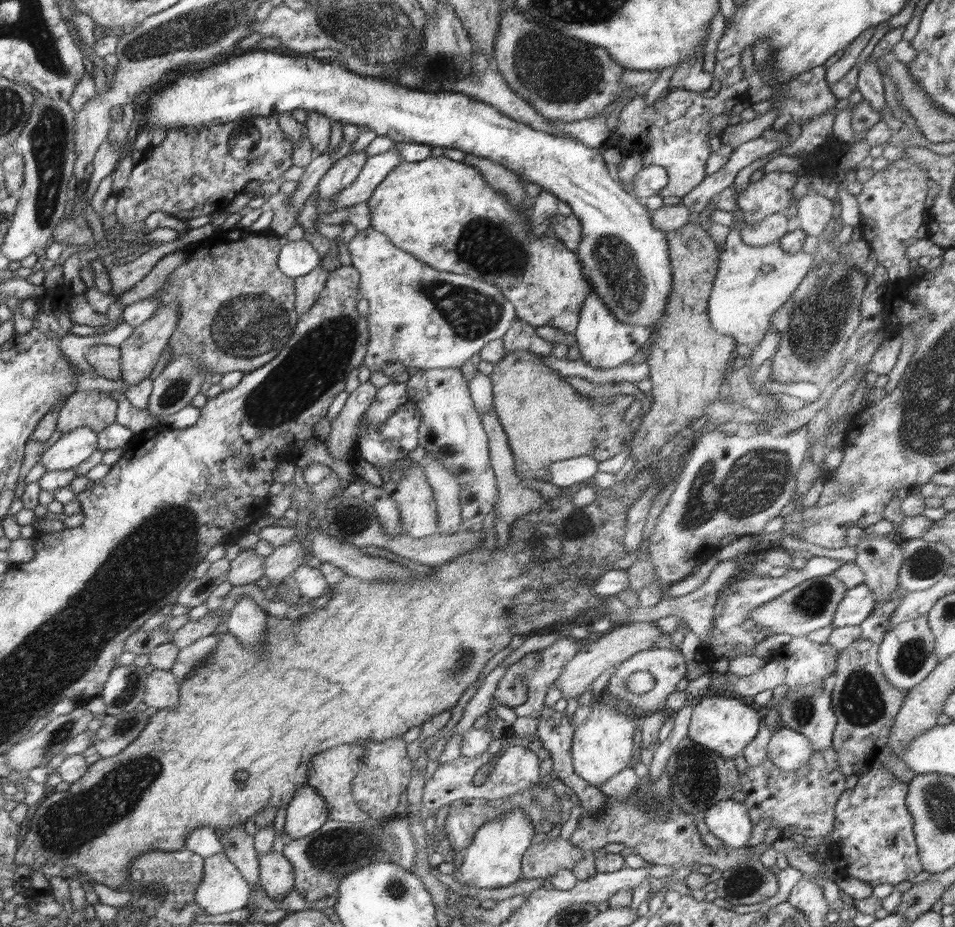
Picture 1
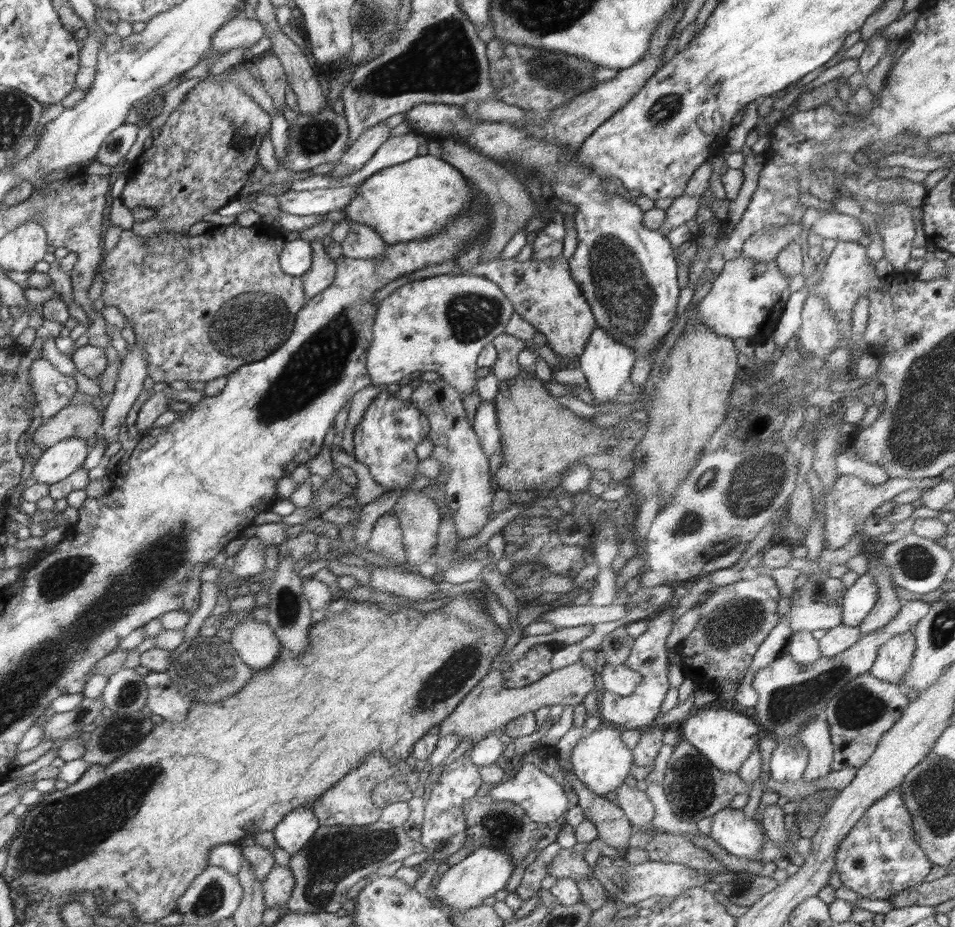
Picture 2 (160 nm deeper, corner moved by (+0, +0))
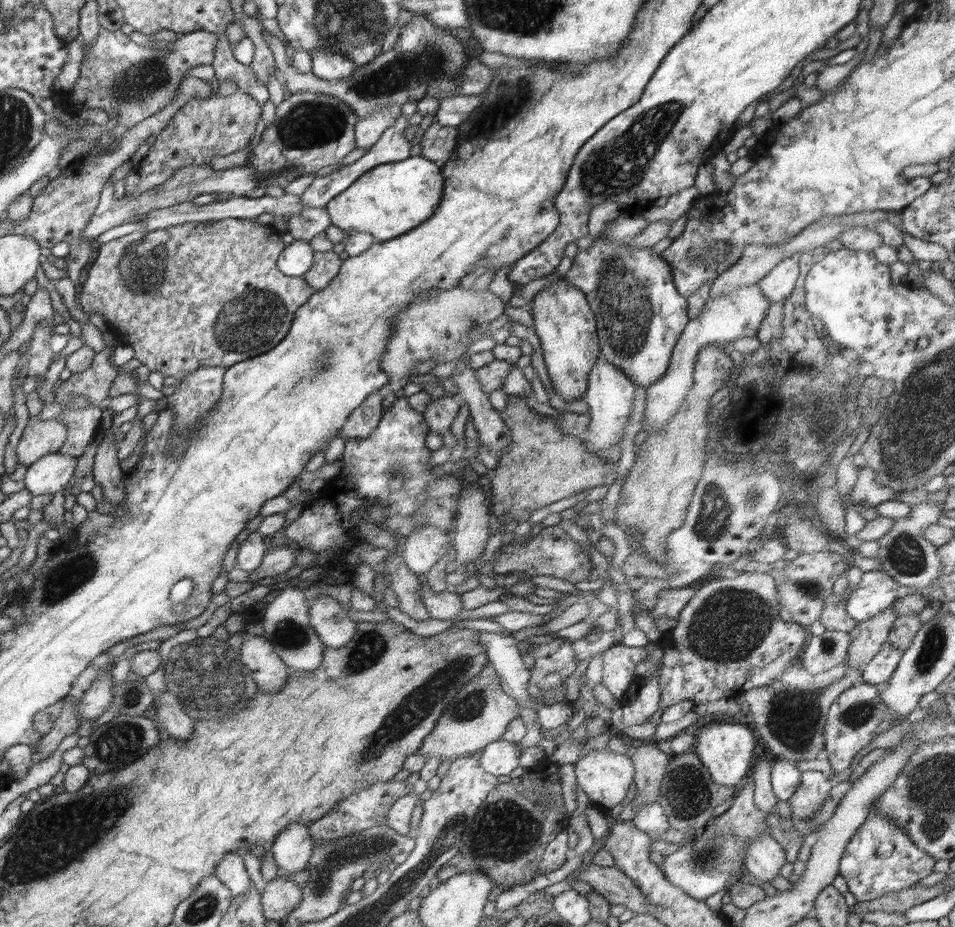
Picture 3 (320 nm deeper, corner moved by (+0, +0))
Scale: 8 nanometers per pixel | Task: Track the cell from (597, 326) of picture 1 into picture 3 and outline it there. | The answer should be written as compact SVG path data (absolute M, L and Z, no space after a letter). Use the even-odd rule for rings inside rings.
M604 356L598 357L594 369L588 375L588 389L582 396L582 400L588 404L588 415L591 421L586 433L582 436L586 453L596 454L598 451L611 449L622 441L624 429L632 415L636 389L628 376L618 371L616 366L610 364Z

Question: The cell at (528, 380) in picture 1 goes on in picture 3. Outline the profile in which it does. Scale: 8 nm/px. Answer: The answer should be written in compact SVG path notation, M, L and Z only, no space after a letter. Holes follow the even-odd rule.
M508 395L507 406L500 412L504 424L510 428L510 445L502 452L491 473L494 500L490 512L497 517L507 514L518 524L529 521L534 510L570 497L596 486L617 481L618 464L586 453L582 437L566 435L550 416L542 416L530 409L524 396ZM615 476L615 480L610 480Z

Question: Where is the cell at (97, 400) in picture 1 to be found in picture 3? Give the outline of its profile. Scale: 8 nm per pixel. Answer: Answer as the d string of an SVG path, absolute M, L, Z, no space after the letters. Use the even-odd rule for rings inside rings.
M60 419L36 420L25 428L18 442L17 463L27 468L38 459L58 452L64 445L66 436L68 436L67 426Z

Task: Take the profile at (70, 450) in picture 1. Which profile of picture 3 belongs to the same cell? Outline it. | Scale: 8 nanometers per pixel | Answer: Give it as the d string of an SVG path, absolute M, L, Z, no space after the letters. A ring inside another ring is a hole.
M60 452L38 459L26 468L25 489L33 497L64 491L76 470L78 459L78 457L62 455Z

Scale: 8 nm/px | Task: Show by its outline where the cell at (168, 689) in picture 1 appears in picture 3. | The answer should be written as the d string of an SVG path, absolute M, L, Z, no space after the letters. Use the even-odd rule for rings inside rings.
M170 691L155 695L154 706L156 706L156 720L164 726L164 730L169 736L186 740L192 730L195 728L196 721L188 716L188 712L184 712L184 705L181 704L179 698Z

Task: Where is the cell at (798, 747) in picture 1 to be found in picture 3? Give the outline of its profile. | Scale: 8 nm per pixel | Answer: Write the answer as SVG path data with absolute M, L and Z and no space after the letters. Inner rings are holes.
M772 758L771 785L779 801L787 801L796 792L801 777L801 772L796 766L797 762L798 760Z

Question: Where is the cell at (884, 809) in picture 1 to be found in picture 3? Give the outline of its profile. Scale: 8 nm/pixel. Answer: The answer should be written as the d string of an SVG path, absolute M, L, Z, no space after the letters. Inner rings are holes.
M874 812L858 828L856 834L851 836L850 842L846 845L842 860L840 860L838 872L840 872L840 876L844 876L849 892L856 897L856 901L868 902L911 888L920 880L932 874L936 862L932 856L916 847L903 828L896 826L887 816Z

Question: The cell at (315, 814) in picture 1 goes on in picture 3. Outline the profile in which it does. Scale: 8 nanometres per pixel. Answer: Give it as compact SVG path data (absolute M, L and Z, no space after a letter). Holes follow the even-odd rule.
M295 822L286 826L270 848L278 869L282 870L282 878L290 880L292 873L306 869L314 846L315 840L308 834L308 824Z

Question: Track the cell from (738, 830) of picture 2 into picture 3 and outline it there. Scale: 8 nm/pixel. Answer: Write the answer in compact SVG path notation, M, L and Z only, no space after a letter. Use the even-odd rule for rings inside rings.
M763 834L746 847L745 871L760 882L770 883L787 863L785 849L770 834Z

